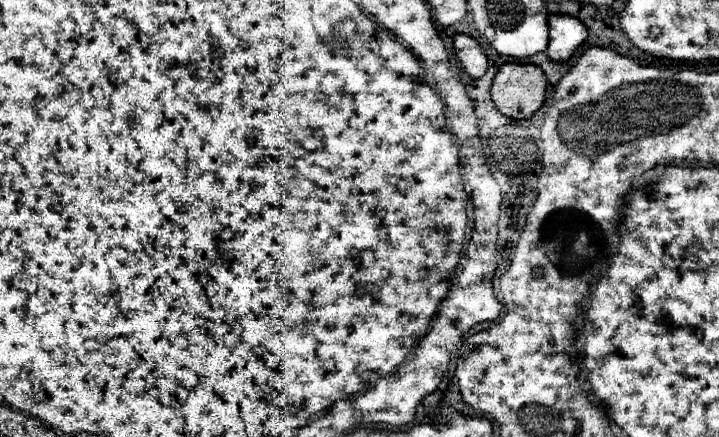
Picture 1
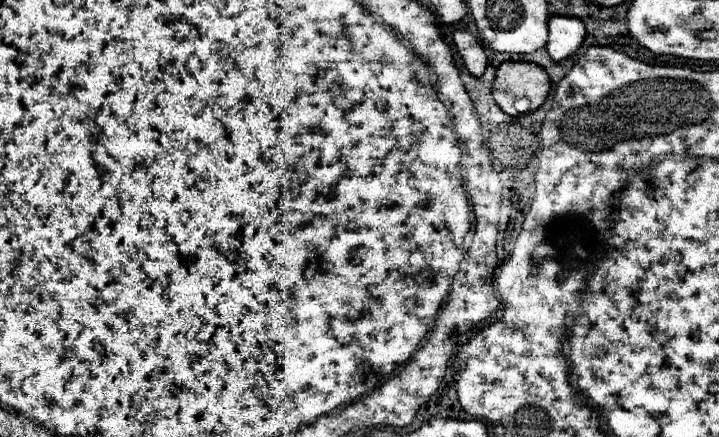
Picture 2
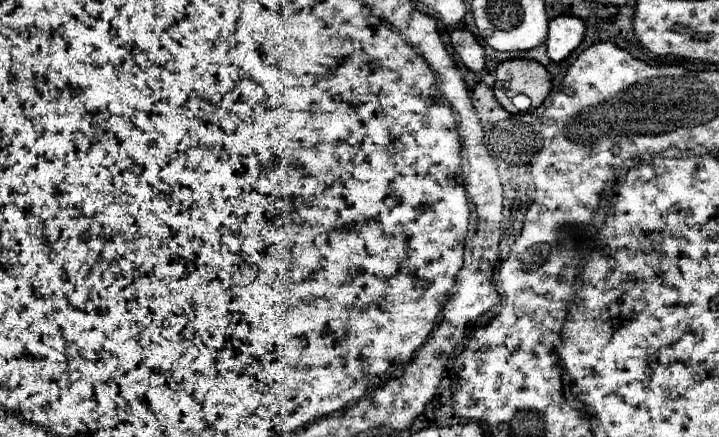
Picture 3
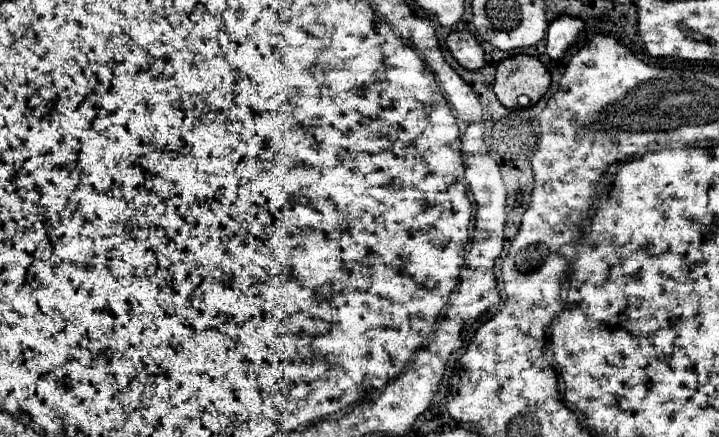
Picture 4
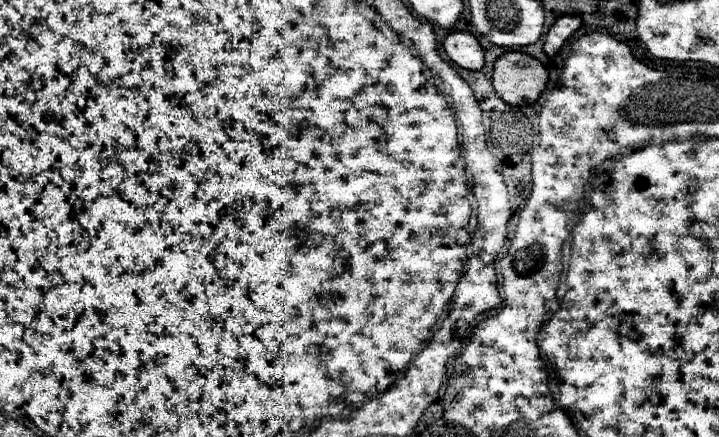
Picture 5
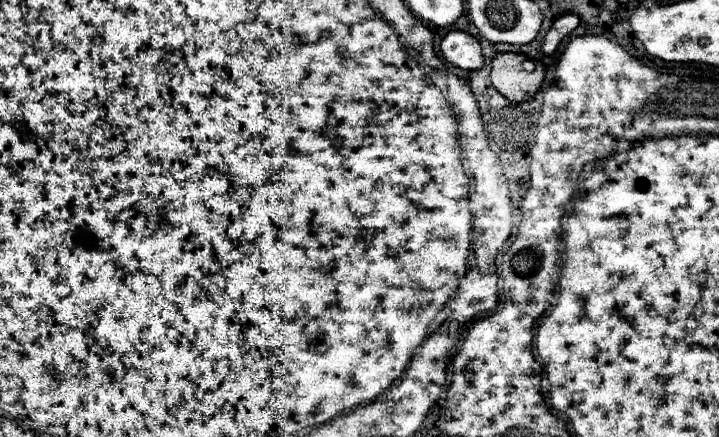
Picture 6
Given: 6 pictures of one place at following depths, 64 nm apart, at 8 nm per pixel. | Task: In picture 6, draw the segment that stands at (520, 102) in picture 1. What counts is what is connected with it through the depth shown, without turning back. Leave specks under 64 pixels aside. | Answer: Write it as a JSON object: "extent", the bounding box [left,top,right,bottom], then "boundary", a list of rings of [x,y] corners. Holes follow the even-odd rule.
{"extent":[492,54,546,102],"boundary":[[[496,54],[492,60],[492,84],[510,102],[528,102],[542,86],[546,68],[524,54]]]}

